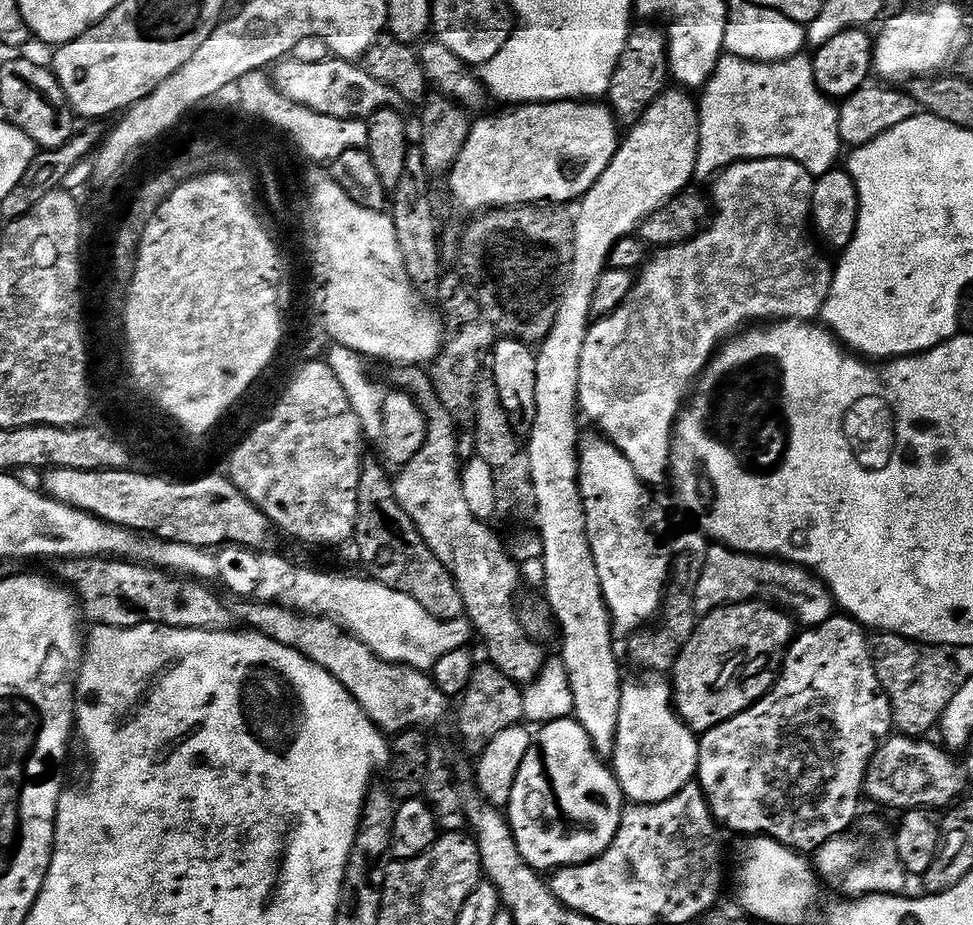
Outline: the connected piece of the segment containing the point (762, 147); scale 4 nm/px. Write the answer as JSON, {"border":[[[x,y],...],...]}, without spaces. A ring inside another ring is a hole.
{"border":[[[725,54],[716,63],[716,72],[702,95],[704,97],[699,97],[698,100],[701,169],[723,170],[740,160],[782,158],[806,166],[808,173],[817,178],[837,167],[836,159],[840,156],[840,148],[842,149],[838,130],[840,109],[818,86],[814,78],[814,66],[807,55],[792,56],[791,59],[779,60],[776,64],[763,64]]]}

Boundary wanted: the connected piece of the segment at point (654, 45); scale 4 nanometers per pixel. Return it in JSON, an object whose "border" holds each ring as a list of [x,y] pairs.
{"border":[[[644,22],[633,27],[628,34],[626,50],[614,70],[612,89],[608,91],[607,103],[616,114],[617,121],[632,126],[641,120],[649,106],[656,101],[670,84],[668,63],[668,38],[651,23]]]}

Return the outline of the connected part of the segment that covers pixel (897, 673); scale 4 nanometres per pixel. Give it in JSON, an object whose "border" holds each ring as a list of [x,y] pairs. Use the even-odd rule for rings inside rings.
{"border":[[[880,634],[875,637],[874,644],[876,673],[894,709],[895,731],[913,738],[927,737],[928,731],[939,725],[946,706],[950,706],[950,698],[956,693],[955,659],[943,647],[907,640],[905,636]]]}

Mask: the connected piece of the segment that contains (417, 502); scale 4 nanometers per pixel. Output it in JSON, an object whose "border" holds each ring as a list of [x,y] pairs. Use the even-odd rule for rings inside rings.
{"border":[[[396,366],[391,369],[392,380],[397,389],[407,390],[415,396],[418,406],[422,410],[428,423],[428,441],[424,444],[408,464],[399,469],[400,477],[396,476],[394,483],[396,496],[402,508],[410,516],[417,527],[418,534],[425,539],[427,546],[437,556],[438,561],[446,566],[446,570],[454,578],[458,590],[462,594],[464,611],[467,619],[471,620],[472,627],[484,639],[488,647],[487,659],[498,670],[502,670],[515,684],[527,686],[535,680],[537,674],[544,669],[546,655],[540,644],[524,637],[525,625],[522,616],[516,613],[516,591],[520,588],[521,565],[508,548],[500,541],[500,536],[485,521],[480,520],[470,510],[466,503],[466,494],[462,492],[462,459],[460,460],[460,440],[456,437],[457,420],[452,417],[450,410],[442,406],[442,398],[438,398],[438,390],[434,390],[431,375],[420,366]]]}

